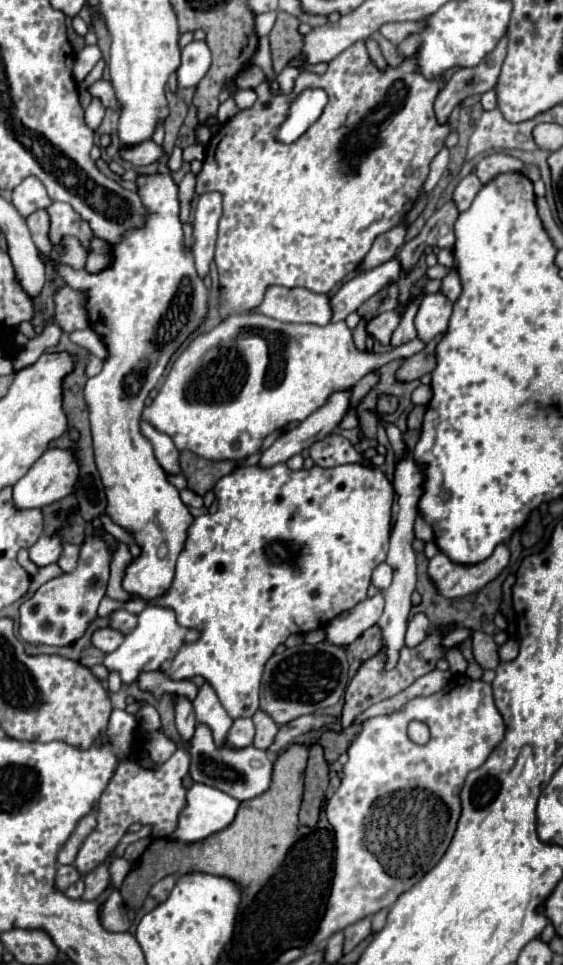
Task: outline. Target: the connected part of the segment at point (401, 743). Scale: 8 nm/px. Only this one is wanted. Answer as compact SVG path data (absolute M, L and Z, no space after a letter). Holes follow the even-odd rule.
M459 675L449 689L429 697L411 699L401 711L363 721L359 735L347 749L349 759L343 765L341 785L325 807L327 821L335 831L337 857L327 915L319 925L319 935L313 937L315 949L323 947L333 933L345 929L347 925L391 907L403 891L411 889L431 867L439 863L453 839L461 815L459 793L465 777L469 771L485 763L487 755L501 743L503 735L505 723L495 707L491 685L485 681L473 681L467 675ZM411 721L421 721L429 727L431 739L427 745L415 745L407 737L407 725Z

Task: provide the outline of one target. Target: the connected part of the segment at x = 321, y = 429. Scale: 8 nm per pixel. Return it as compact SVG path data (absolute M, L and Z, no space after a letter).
M343 389L331 393L327 403L319 407L315 413L311 413L303 423L299 423L295 429L289 429L283 433L263 455L259 465L261 467L271 467L275 463L283 463L291 459L297 453L303 453L309 449L313 443L325 439L327 435L333 433L333 429L341 423L349 409L353 389Z

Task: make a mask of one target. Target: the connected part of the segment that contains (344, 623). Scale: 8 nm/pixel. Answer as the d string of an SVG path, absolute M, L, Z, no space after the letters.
M377 593L371 599L357 603L351 611L337 615L331 623L327 623L327 641L335 645L349 645L353 643L365 629L373 627L381 613L383 613L383 593Z

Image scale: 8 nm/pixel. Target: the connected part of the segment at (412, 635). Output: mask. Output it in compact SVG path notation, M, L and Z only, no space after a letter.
M417 613L415 617L411 617L409 627L407 627L407 637L405 643L407 647L417 647L429 633L429 619L423 613Z

